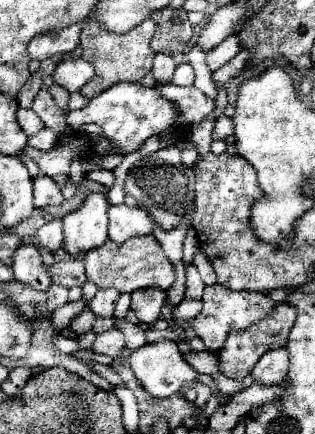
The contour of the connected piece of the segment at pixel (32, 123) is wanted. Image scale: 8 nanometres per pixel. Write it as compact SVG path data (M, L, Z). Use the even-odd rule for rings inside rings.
M18 110L18 124L22 126L22 130L26 132L26 136L36 136L42 128L44 128L44 124L42 124L42 120L38 118L38 114L34 112L34 110Z

